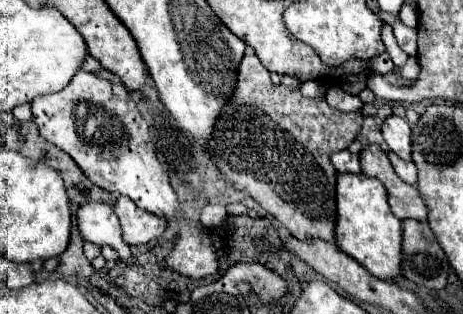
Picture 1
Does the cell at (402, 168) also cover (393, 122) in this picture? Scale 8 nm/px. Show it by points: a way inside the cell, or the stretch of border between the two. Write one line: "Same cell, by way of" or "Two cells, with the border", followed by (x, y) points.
Two cells, with the border (390, 150), (393, 151), (393, 153), (396, 153), (401, 159), (404, 159), (405, 161), (412, 160)

